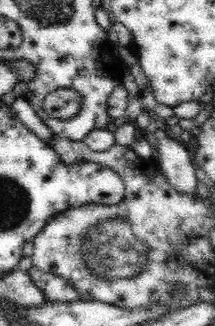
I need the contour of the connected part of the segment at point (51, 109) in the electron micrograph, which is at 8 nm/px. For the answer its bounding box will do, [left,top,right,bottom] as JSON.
[43,88,84,119]

